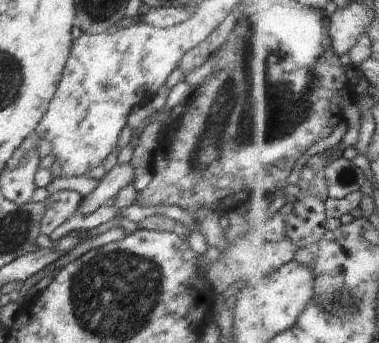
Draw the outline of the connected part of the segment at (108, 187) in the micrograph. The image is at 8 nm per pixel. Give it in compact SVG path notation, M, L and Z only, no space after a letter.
M114 165L106 175L100 179L100 183L94 191L86 195L78 205L77 213L88 216L98 208L110 204L110 201L134 180L134 169L132 165Z

